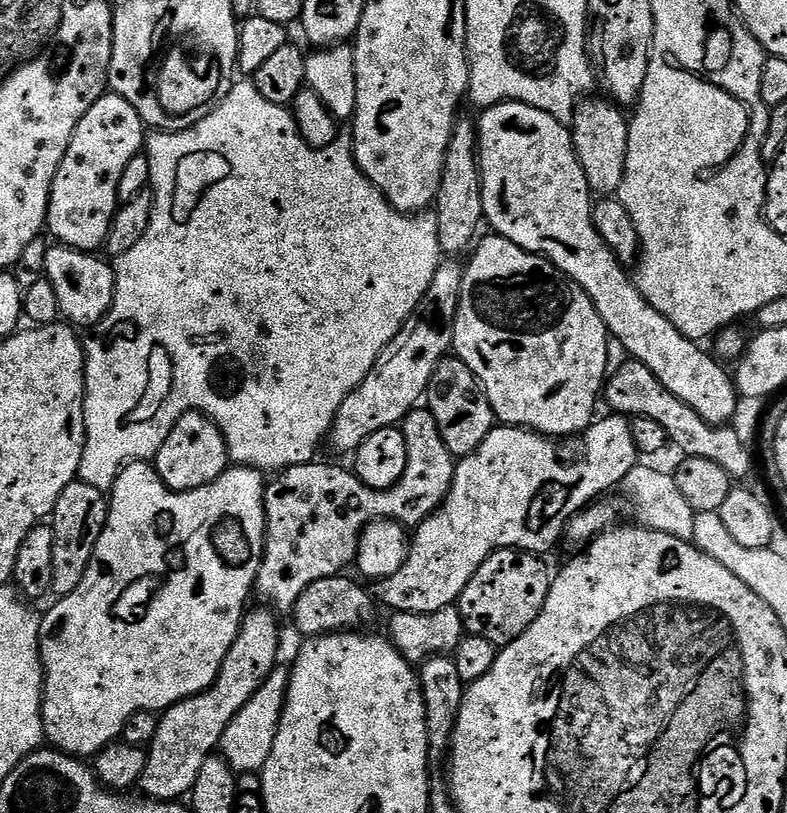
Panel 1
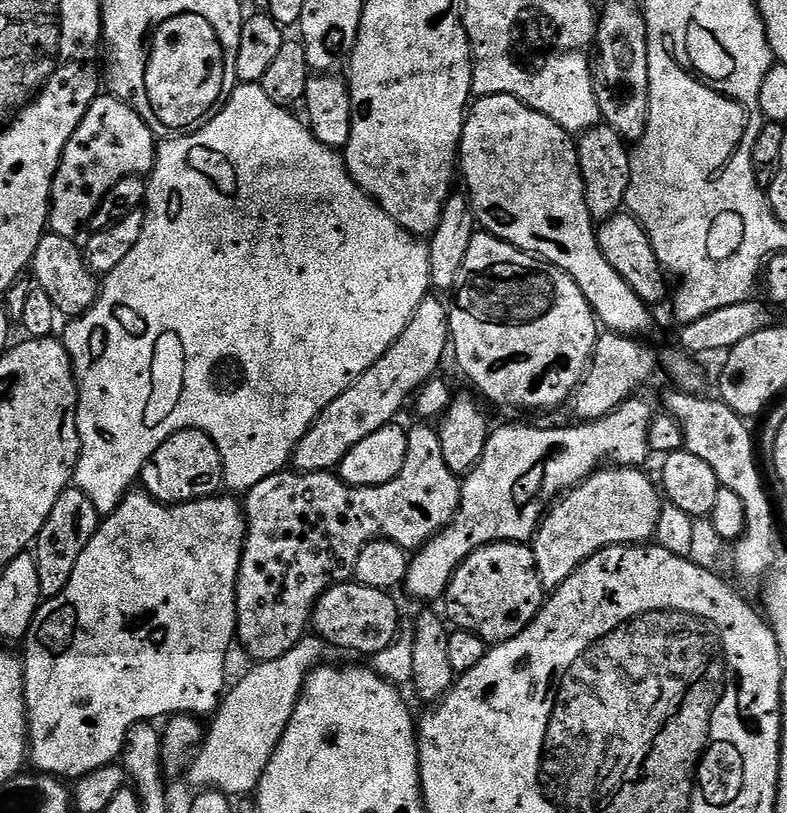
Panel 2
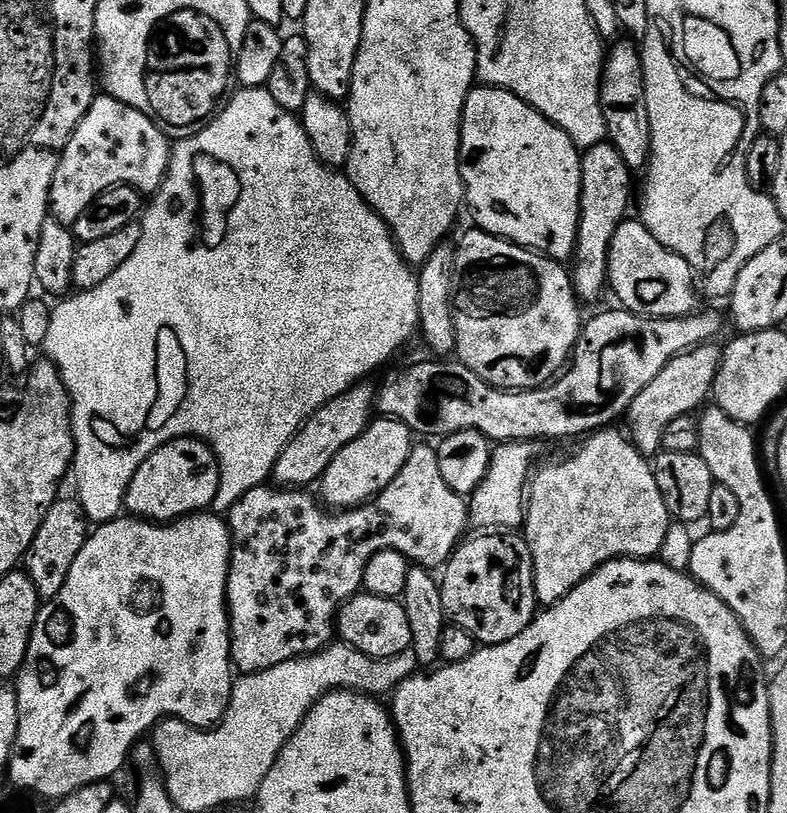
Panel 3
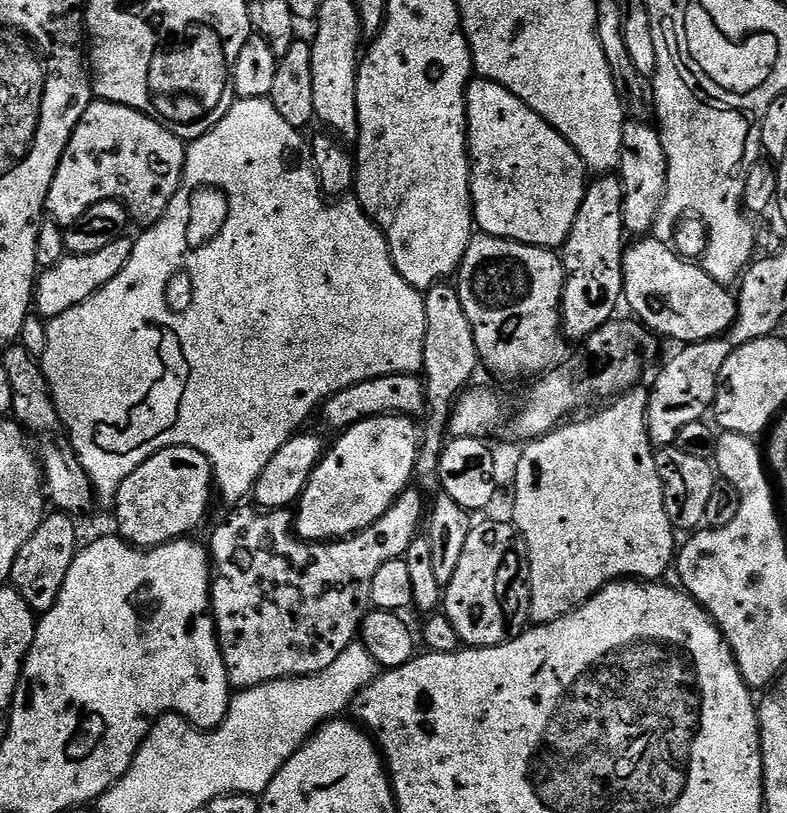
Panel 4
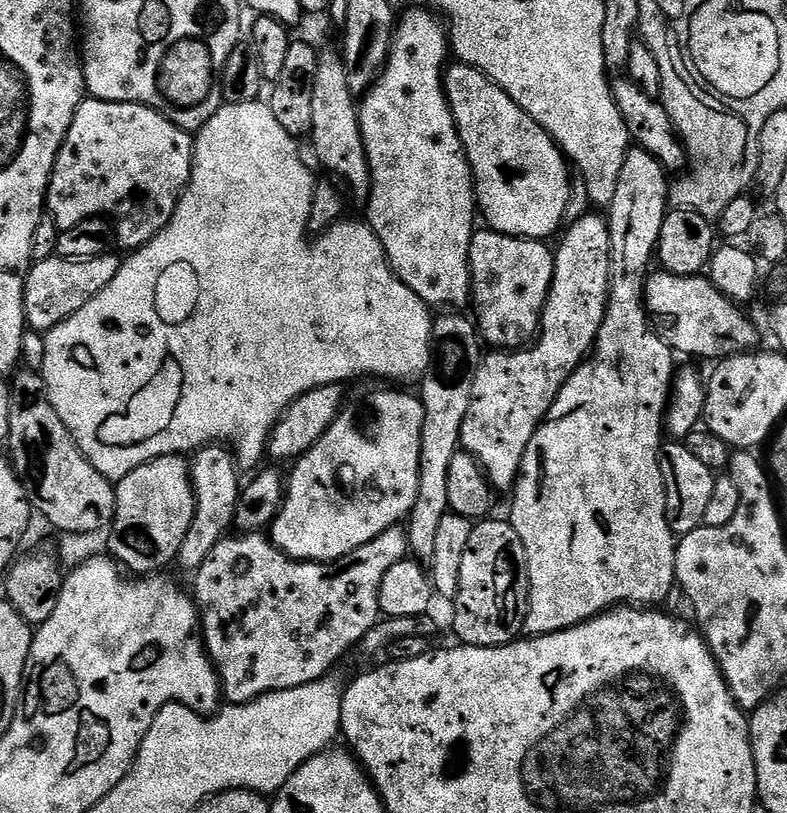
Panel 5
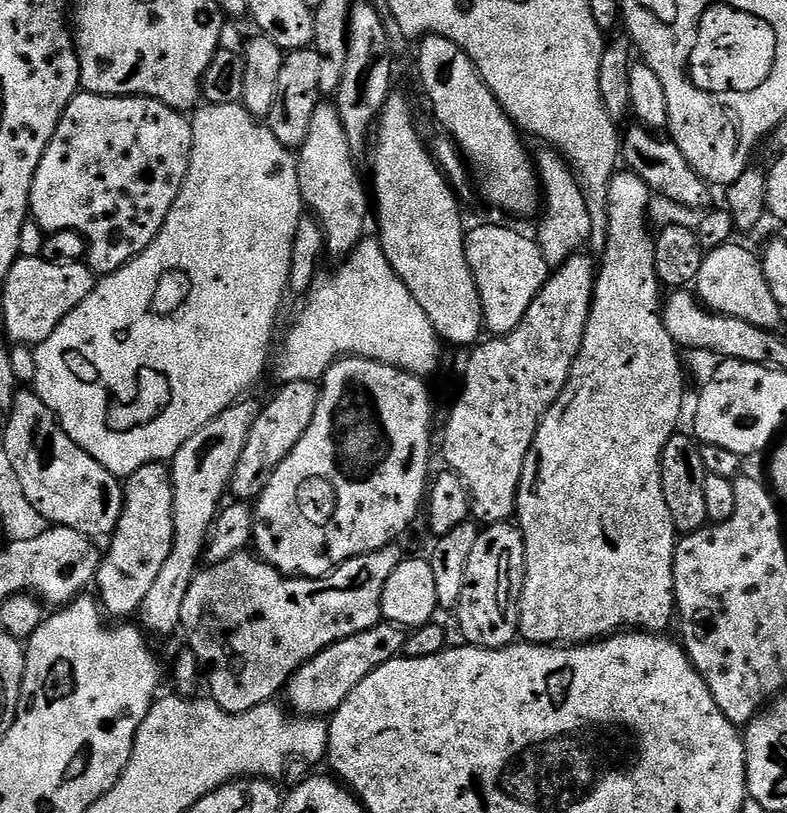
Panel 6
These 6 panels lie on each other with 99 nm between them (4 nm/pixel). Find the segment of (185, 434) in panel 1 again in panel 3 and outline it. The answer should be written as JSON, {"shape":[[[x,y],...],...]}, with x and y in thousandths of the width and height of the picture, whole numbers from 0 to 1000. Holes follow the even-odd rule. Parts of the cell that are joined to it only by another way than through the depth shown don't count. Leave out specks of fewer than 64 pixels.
{"shape":[[[233,536],[230,541],[217,541],[196,554],[196,558],[175,573],[158,622],[169,636],[179,640],[217,642],[268,626],[276,619],[278,597],[280,574],[268,551],[257,541]]]}

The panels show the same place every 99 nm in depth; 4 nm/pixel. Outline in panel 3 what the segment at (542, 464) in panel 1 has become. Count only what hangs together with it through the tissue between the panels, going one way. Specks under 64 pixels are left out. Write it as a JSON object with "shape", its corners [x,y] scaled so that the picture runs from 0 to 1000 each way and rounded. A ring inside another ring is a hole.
{"shape":[[[909,422],[895,423],[870,438],[856,440],[846,455],[841,455],[841,460],[836,460],[836,465],[831,465],[831,470],[826,470],[826,475],[821,475],[811,490],[806,490],[795,508],[795,517],[803,520],[803,545],[821,563],[831,563],[841,554],[841,534],[846,534],[846,524],[851,524],[856,514],[881,510],[901,496],[917,437],[916,429],[910,427]],[[676,544],[637,546],[625,557],[623,578],[602,603],[595,621],[595,642],[605,652],[656,652],[666,643],[668,601],[677,584],[676,569],[681,566],[682,547]]]}

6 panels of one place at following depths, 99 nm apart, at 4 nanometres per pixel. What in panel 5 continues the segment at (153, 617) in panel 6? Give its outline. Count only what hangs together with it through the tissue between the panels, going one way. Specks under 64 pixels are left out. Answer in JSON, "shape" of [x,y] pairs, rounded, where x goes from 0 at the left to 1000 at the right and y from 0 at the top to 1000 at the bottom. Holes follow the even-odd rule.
{"shape":[[[280,544],[263,546],[253,552],[243,562],[241,569],[244,601],[249,614],[247,640],[240,656],[236,657],[235,665],[231,667],[231,675],[227,678],[224,691],[231,700],[248,704],[266,684],[276,667],[288,658],[299,641],[300,615],[307,601],[307,589],[305,590],[307,581],[301,572],[296,552]]]}

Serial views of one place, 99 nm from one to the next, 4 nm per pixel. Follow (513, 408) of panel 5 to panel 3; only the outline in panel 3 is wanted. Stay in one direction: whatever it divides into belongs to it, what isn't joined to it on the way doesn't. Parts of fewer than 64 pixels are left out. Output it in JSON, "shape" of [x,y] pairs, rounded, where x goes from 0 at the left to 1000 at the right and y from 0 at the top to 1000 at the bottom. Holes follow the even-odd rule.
{"shape":[[[769,175],[746,183],[741,188],[737,203],[740,204],[740,239],[737,240],[737,282],[734,283],[734,293],[732,294],[732,309],[729,311],[729,326],[726,331],[724,338],[727,341],[727,353],[732,357],[732,368],[741,371],[743,375],[757,374],[766,367],[767,359],[770,364],[770,355],[774,353],[773,348],[773,314],[775,312],[775,298],[780,293],[780,283],[785,283],[788,274],[799,264],[798,250],[804,250],[806,246],[806,231],[803,236],[803,216],[806,216],[804,208],[795,204],[795,199],[790,199],[790,189],[785,189],[785,185],[775,175]]]}

